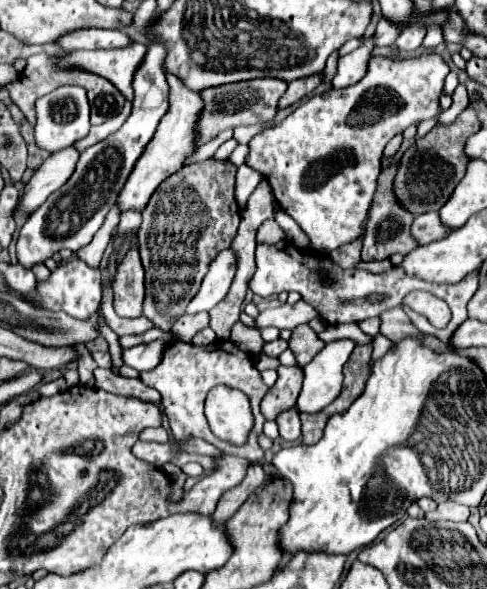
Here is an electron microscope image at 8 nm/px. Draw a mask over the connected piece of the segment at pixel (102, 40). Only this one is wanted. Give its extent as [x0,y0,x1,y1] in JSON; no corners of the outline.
[58,30,134,50]

